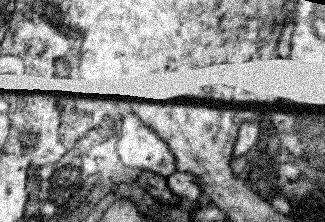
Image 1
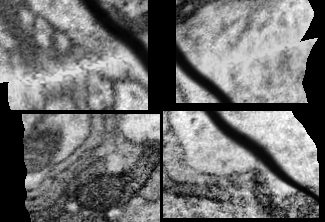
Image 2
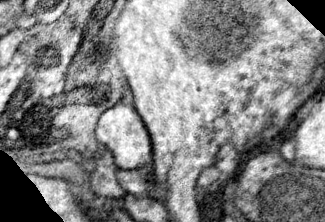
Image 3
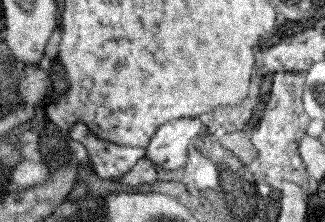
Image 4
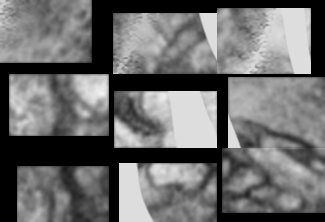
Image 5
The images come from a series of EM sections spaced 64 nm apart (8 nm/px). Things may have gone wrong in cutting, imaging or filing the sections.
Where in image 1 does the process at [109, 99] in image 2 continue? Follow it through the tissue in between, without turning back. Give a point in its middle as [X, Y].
[156, 188]

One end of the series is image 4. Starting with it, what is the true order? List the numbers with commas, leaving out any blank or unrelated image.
4, 2, 1, 5, 3

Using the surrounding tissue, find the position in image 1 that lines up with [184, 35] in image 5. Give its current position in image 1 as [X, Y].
[84, 140]

